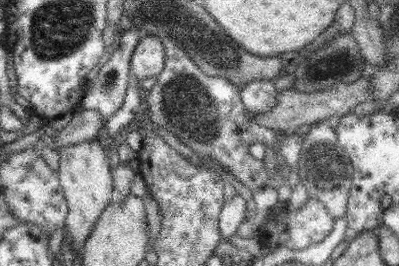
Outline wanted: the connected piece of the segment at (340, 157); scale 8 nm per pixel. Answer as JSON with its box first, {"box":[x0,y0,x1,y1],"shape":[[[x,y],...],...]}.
{"box":[299,122,352,218],"shape":[[[327,122],[313,124],[303,134],[300,150],[299,176],[303,180],[308,197],[320,200],[328,213],[335,218],[346,215],[349,187],[351,186],[352,162],[340,147],[336,132]]]}

